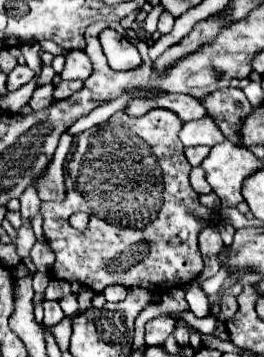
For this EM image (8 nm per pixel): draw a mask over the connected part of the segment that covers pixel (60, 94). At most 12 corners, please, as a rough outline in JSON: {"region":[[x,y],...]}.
{"region":[[61,80],[53,90],[53,100],[65,100],[81,90],[81,82]]}

